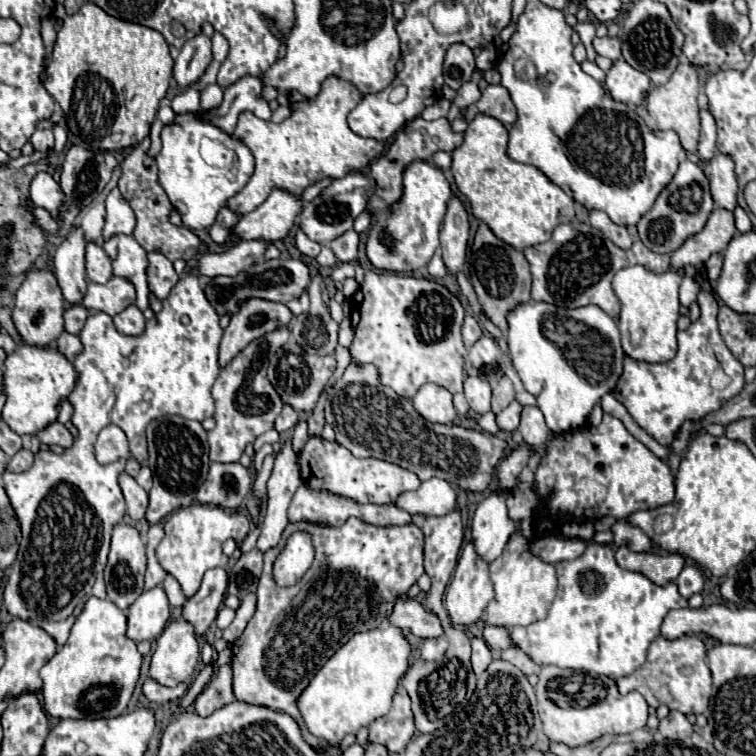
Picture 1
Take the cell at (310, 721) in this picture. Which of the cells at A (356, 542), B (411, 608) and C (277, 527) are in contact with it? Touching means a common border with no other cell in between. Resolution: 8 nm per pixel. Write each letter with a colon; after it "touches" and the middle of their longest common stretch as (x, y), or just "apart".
A: touches (316, 673)
B: touches (398, 627)
C: apart

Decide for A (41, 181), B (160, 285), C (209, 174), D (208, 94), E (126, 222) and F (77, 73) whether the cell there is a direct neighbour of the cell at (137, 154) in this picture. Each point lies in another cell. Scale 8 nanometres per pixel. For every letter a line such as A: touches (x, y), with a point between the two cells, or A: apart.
A: apart
B: touches (162, 255)
C: touches (160, 184)
D: apart
E: touches (130, 207)
F: touches (141, 141)

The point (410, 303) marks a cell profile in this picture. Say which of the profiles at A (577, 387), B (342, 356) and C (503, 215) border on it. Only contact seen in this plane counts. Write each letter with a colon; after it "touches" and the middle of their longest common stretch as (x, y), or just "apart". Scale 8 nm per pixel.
A: apart
B: touches (349, 356)
C: apart

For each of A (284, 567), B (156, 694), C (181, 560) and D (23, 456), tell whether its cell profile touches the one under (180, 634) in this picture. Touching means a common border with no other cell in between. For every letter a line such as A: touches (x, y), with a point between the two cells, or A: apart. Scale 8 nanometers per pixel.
A: apart
B: touches (167, 685)
C: apart
D: apart

